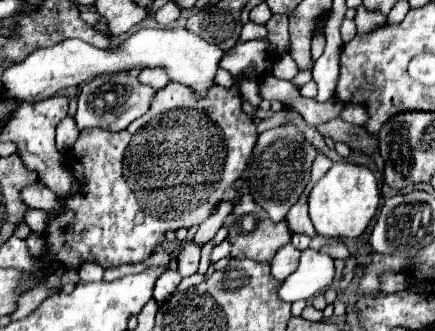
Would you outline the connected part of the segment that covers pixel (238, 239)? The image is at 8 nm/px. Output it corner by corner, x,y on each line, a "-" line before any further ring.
250,194
240,196
240,200
234,204
234,210
226,218
224,224
228,226
228,238
232,242
230,256
234,256
234,258
252,258
256,262
270,262
272,256
278,252
278,248
288,244
292,238
288,222
282,220
282,222
274,224
268,218
268,214
264,212
264,208
260,204
256,204

